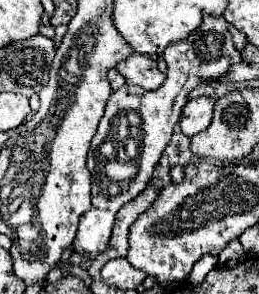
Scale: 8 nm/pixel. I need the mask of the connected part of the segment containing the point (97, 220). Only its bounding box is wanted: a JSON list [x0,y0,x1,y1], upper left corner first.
[74,16,242,256]

